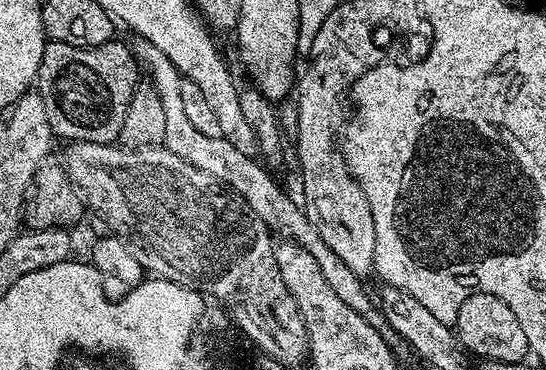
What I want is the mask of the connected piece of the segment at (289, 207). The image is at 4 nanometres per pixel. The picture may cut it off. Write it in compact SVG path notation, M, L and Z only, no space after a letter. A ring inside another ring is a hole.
M138 38L136 42L137 44L132 44L131 50L138 64L143 68L144 74L145 71L149 74L146 75L148 82L152 83L159 93L159 101L163 103L167 121L163 146L171 153L175 153L175 157L183 157L183 161L187 161L187 165L195 165L195 169L203 169L203 173L227 184L229 190L234 191L249 206L254 216L269 226L270 232L276 233L278 236L281 234L281 237L286 240L306 247L315 257L315 261L319 261L319 269L323 269L323 277L327 281L327 285L331 285L331 289L335 289L337 296L346 305L351 305L351 309L355 309L355 313L366 316L372 327L380 328L383 323L381 312L375 309L374 300L373 303L369 300L369 295L365 292L364 285L361 284L364 283L362 276L351 273L351 269L347 269L347 265L343 265L339 261L339 257L335 257L335 253L331 253L331 249L319 237L317 230L310 225L309 219L299 203L297 207L296 201L289 199L288 193L279 187L256 163L258 160L254 156L239 153L239 149L235 149L235 145L231 145L226 139L207 137L203 133L199 133L199 129L195 129L195 125L191 125L179 90L183 76L177 72L175 65L167 57L167 53L163 53L146 39Z

